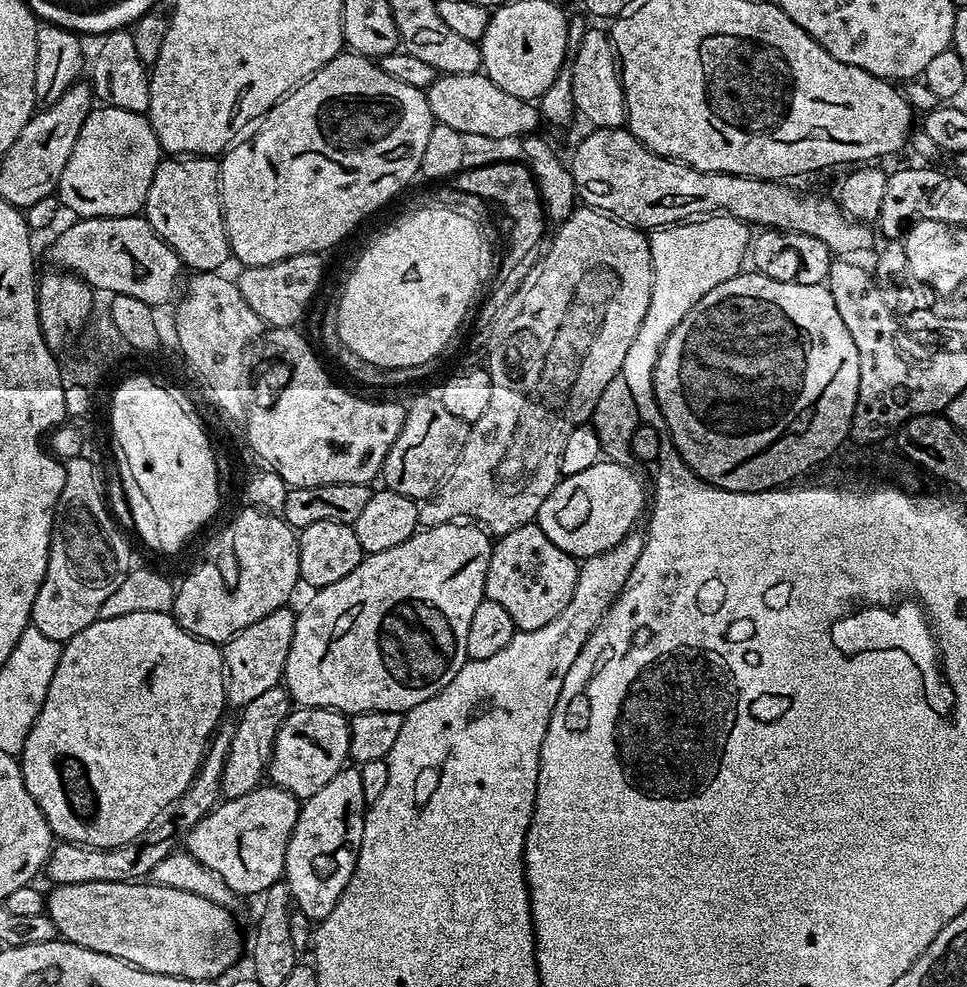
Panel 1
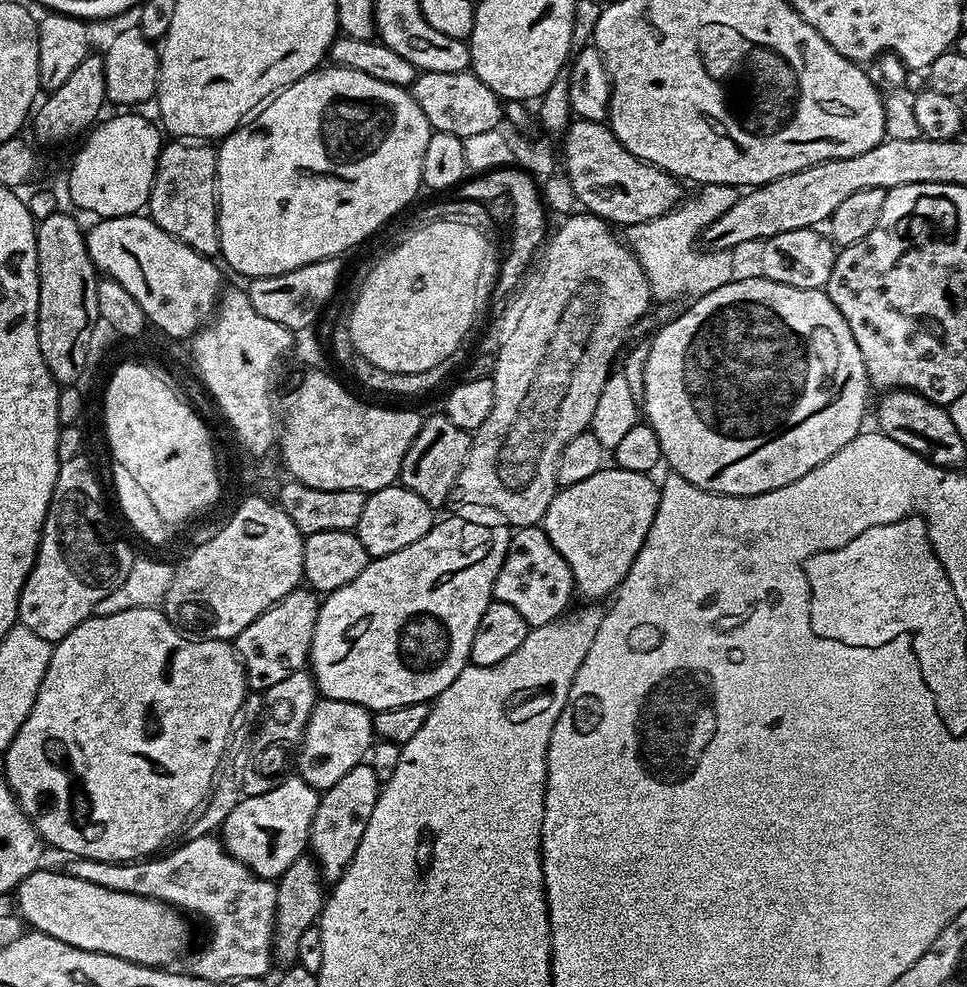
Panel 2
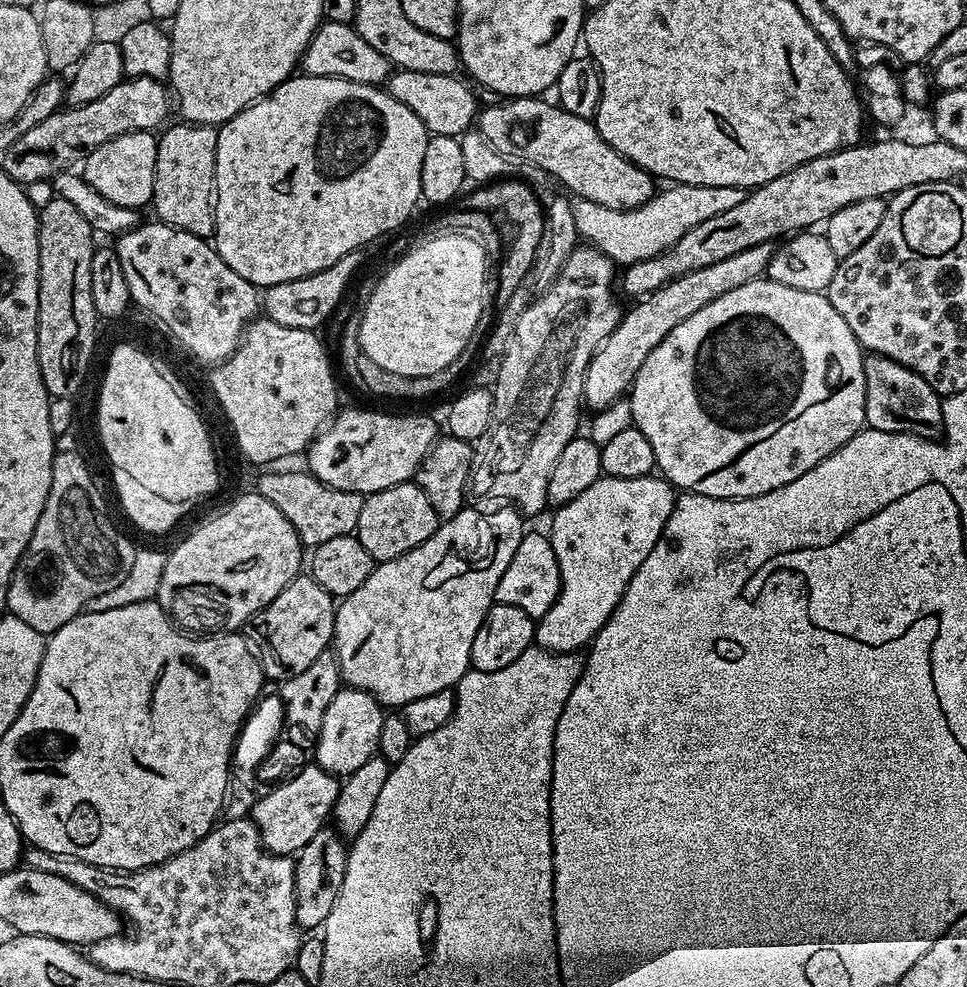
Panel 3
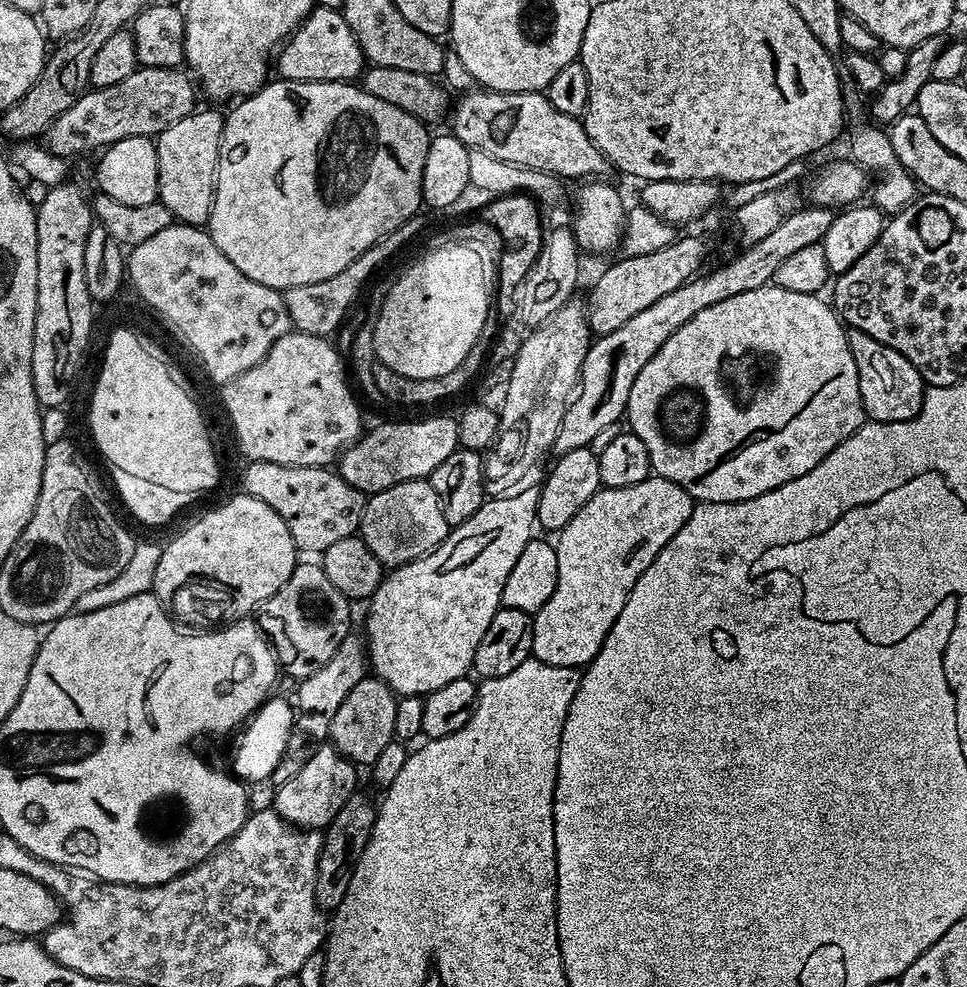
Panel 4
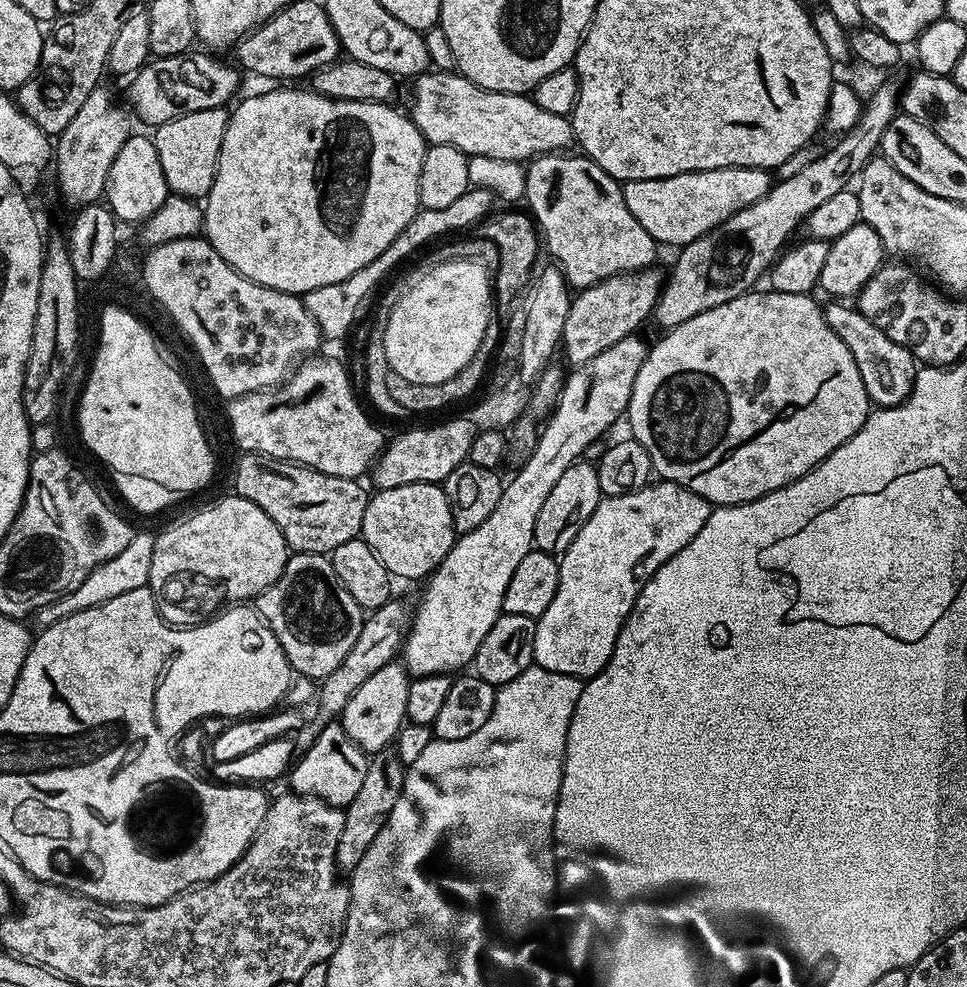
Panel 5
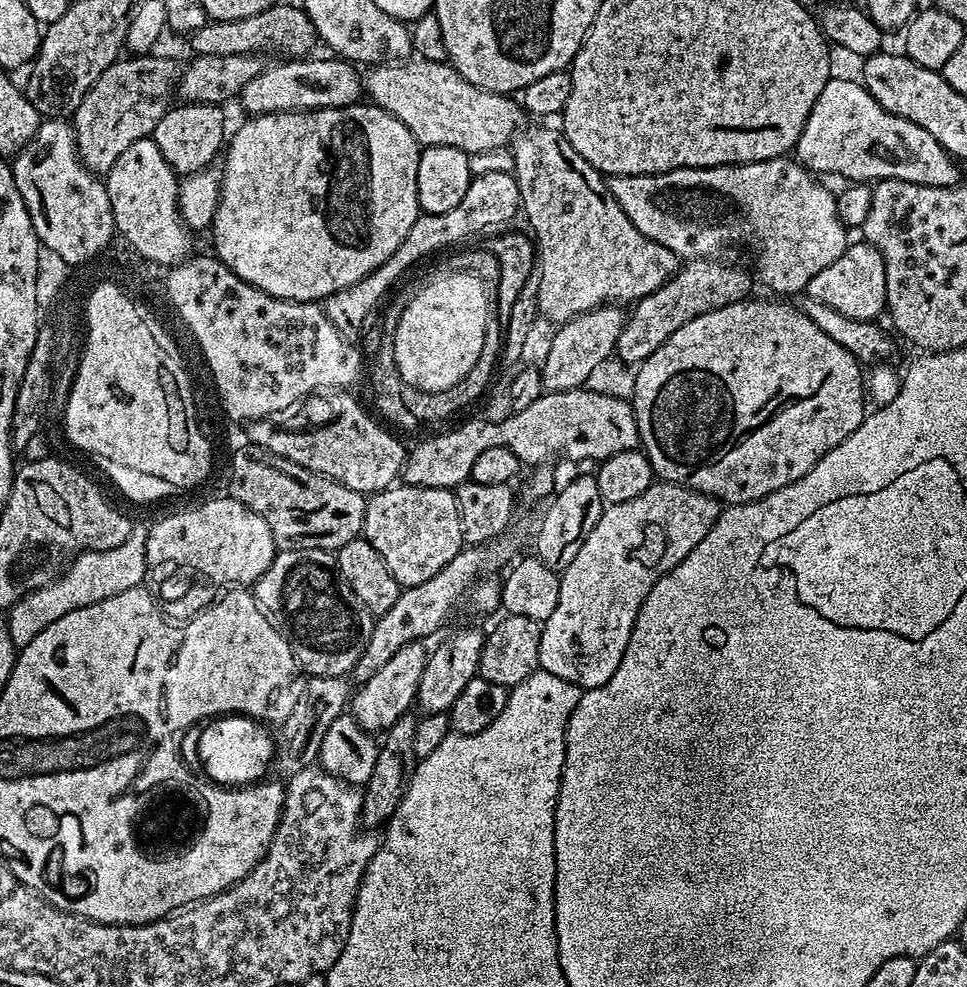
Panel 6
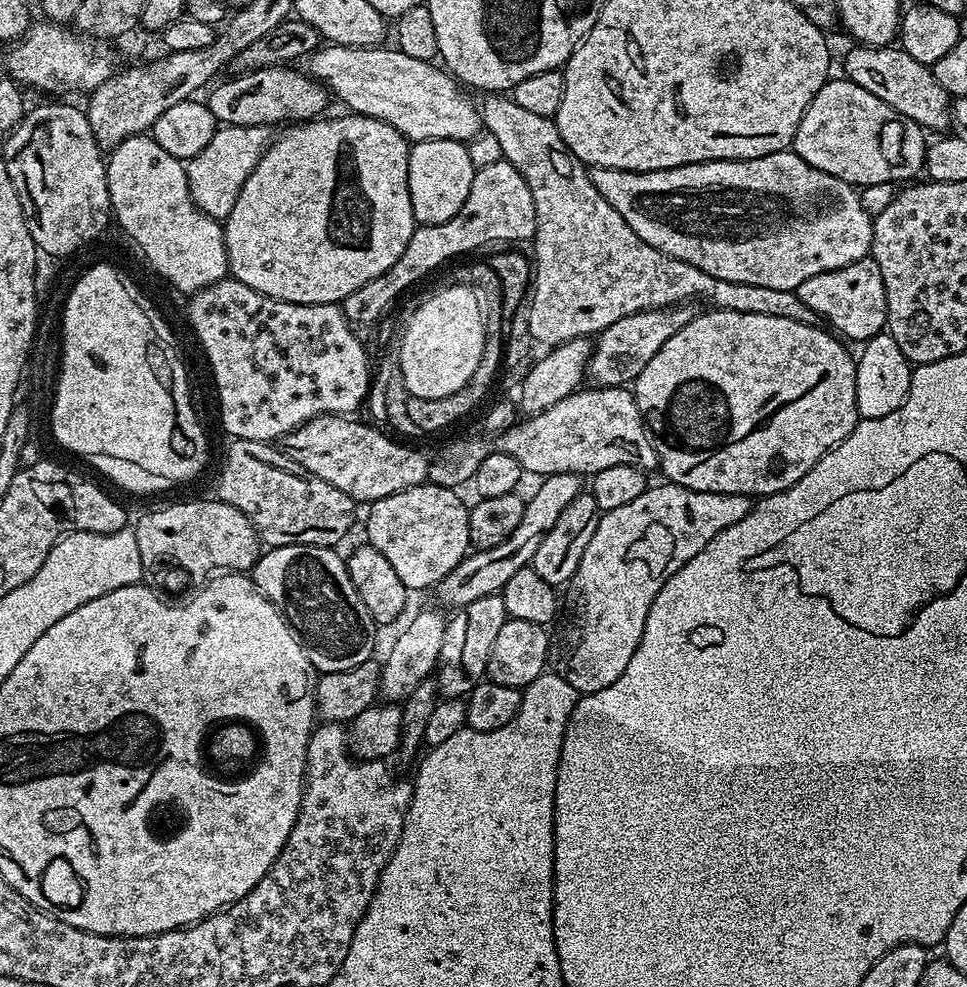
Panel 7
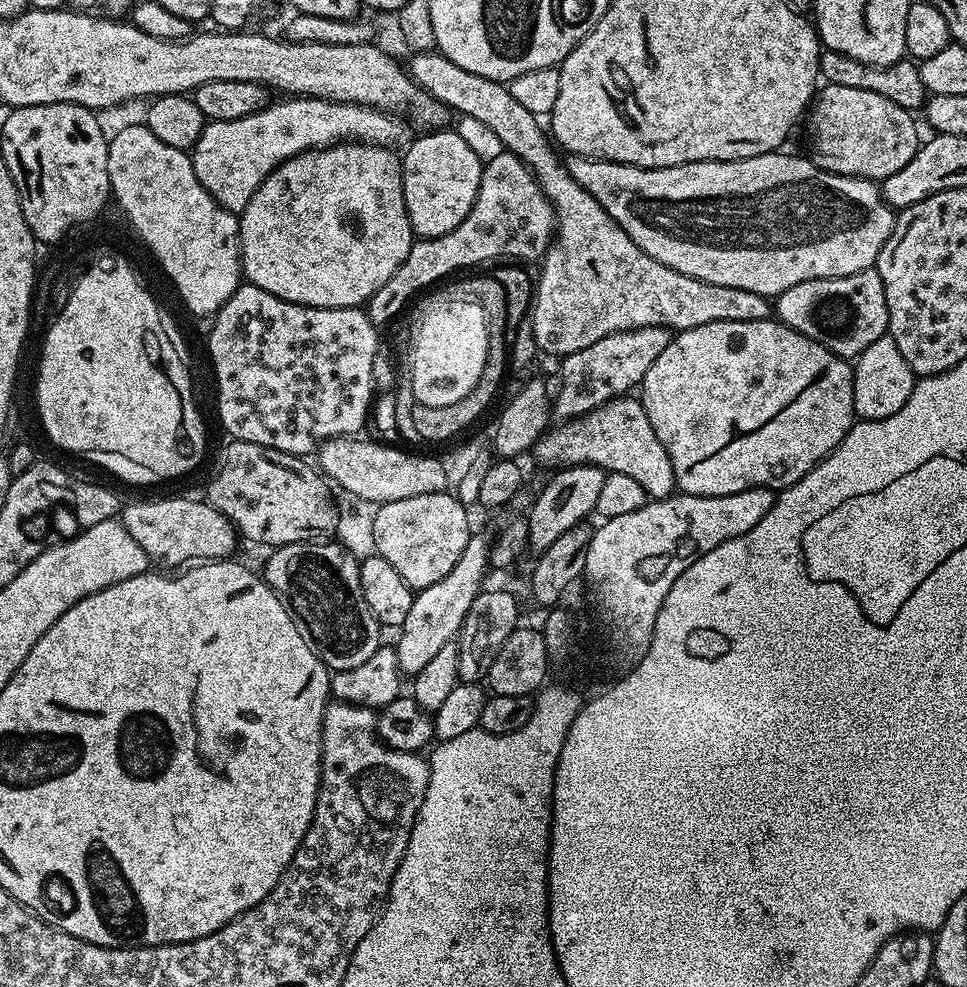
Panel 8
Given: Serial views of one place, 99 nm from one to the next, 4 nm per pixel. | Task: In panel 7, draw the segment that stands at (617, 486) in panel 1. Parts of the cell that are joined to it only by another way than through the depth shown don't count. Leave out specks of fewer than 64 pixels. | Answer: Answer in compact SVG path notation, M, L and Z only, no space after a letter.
M663 482L650 486L634 502L626 502L626 506L618 506L618 510L610 510L601 515L598 530L594 530L594 538L586 545L586 554L582 554L582 562L578 562L578 570L566 585L568 591L568 624L560 628L560 641L550 648L550 668L558 673L570 686L574 686L577 694L587 694L608 687L618 678L622 678L622 670L626 670L630 658L634 658L634 650L638 650L638 642L642 638L642 630L646 626L646 614L650 614L650 606L662 590L665 580L669 580L675 572L710 538L722 534L726 526L734 526L734 522L742 522L751 510L753 501L747 496L738 494L718 494L717 492L699 492L683 488L671 482Z

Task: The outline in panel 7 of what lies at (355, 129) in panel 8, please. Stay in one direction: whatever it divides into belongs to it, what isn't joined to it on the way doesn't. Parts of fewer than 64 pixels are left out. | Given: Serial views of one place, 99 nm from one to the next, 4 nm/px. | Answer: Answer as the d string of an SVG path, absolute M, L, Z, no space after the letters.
M227 126L217 127L214 138L192 160L187 161L188 185L190 186L190 198L210 218L218 221L225 221L234 210L234 202L238 202L238 194L250 178L254 166L263 158L264 152L274 139L274 132L271 127L262 126Z

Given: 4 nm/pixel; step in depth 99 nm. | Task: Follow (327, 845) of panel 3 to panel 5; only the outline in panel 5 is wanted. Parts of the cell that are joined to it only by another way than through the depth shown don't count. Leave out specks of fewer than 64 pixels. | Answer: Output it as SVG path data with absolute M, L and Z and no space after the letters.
M395 747L383 748L369 759L366 778L358 789L358 795L343 809L344 821L336 855L336 866L341 873L351 874L356 869L358 862L362 862L362 854L370 850L370 842L378 838L378 830L386 826L386 818L390 818L390 810L394 810L394 802L398 802L398 794L402 794L404 789L405 771L406 766L396 755Z

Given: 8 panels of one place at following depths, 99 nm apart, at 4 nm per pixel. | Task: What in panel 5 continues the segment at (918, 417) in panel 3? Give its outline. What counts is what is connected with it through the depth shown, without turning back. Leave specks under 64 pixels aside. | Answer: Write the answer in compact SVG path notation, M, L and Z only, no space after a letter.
M828 302L823 305L824 317L830 326L846 342L846 350L854 358L858 370L862 374L862 382L866 386L866 394L873 405L889 408L900 404L910 394L914 386L914 378L918 371L918 361L898 342L886 338L866 314L862 314L856 307L848 302Z

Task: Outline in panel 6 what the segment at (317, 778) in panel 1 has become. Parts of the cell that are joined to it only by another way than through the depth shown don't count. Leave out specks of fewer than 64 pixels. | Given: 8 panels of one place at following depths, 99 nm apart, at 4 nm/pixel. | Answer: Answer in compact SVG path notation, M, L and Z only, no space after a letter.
M423 643L407 644L374 674L365 684L355 689L350 700L350 714L359 722L367 732L383 734L387 732L402 714L406 714L416 703L418 694L418 682L422 682L422 670L428 661L429 649L423 648Z

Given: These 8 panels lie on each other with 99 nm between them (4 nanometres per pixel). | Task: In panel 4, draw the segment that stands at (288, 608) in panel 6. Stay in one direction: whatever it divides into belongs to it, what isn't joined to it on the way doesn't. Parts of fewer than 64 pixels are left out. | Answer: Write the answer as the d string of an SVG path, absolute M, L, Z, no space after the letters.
M297 563L296 569L282 586L255 613L254 620L276 654L281 673L295 678L322 670L338 650L340 643L350 634L352 608L348 597L326 578L319 563Z

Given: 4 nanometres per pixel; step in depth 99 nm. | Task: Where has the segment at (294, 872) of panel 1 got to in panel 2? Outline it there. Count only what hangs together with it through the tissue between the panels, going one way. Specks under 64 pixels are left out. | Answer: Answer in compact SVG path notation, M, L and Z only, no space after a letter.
M361 762L354 766L354 770L350 770L350 774L346 774L346 778L338 778L338 782L321 795L314 822L310 826L308 848L311 859L316 861L325 881L340 880L350 866L358 850L358 842L362 834L366 834L366 822L370 822L370 814L374 814L381 787L382 782L376 777L371 766L367 762Z

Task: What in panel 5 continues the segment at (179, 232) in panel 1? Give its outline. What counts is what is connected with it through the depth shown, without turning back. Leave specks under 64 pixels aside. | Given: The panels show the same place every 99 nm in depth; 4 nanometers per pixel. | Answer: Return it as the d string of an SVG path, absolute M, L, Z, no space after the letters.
M227 107L194 110L194 114L182 114L182 118L174 118L155 129L158 162L162 162L162 174L166 174L166 186L171 195L188 196L195 201L207 197L216 177L229 115Z

